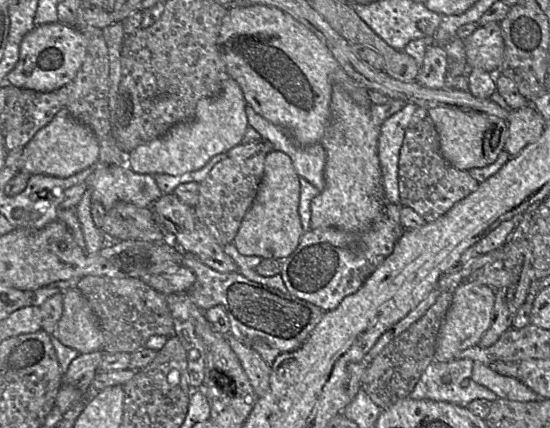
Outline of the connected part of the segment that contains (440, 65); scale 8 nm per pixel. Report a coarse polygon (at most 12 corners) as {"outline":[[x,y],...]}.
{"outline":[[426,48],[416,83],[443,89],[448,55]]}

